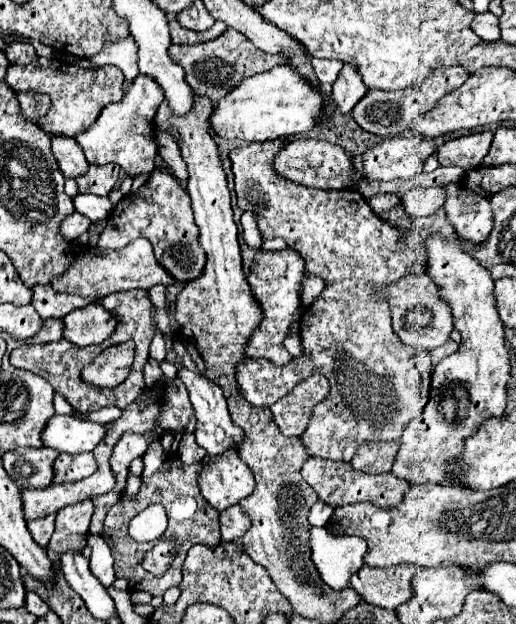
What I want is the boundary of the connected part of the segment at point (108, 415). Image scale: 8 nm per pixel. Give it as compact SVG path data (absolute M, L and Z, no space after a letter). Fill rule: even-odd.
M108 406L108 408L102 408L102 410L96 410L96 412L92 412L92 414L88 414L88 416L80 416L78 412L74 412L74 416L76 418L84 418L84 420L96 420L96 422L114 422L114 420L118 420L120 418L120 414L122 414L122 410L120 408L116 408L116 406Z

